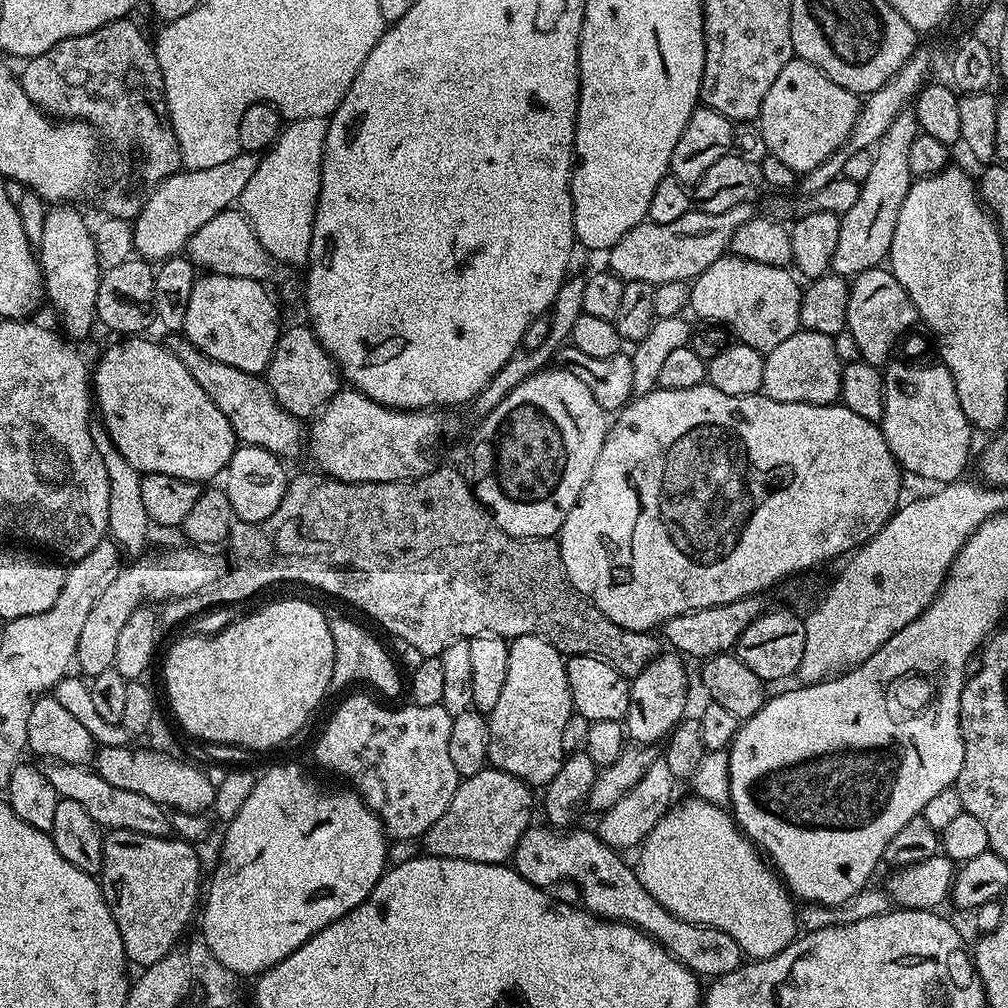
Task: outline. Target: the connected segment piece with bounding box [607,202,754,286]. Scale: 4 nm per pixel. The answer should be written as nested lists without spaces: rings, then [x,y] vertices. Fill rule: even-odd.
[[[745,202],[732,206],[722,214],[693,210],[682,214],[678,222],[645,222],[634,226],[634,230],[630,230],[607,253],[607,267],[625,282],[637,280],[653,286],[679,280],[691,282],[710,266],[714,266],[714,262],[718,262],[718,258],[731,249],[738,226],[753,218],[754,209],[750,205],[751,203]]]

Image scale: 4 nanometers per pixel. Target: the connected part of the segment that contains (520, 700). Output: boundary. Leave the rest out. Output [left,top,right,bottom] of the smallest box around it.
[487,636,574,786]

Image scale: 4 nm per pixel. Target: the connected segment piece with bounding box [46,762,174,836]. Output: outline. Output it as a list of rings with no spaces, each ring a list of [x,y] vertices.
[[[56,762],[51,767],[52,769],[47,769],[46,775],[50,786],[54,786],[57,797],[78,802],[86,814],[90,814],[90,818],[100,824],[101,829],[117,828],[147,836],[168,836],[173,831],[173,821],[168,821],[169,813],[164,805],[146,798],[146,794],[134,794],[134,790],[110,786],[110,782],[103,780],[99,772],[83,765]]]

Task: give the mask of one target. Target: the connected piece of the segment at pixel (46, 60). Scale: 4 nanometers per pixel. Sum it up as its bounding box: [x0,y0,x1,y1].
[18,23,181,181]

